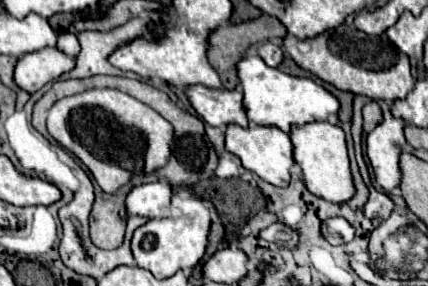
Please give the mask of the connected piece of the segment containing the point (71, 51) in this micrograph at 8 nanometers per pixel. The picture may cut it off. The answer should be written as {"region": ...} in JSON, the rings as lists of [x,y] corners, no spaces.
{"region":[[[62,33],[58,35],[58,49],[68,53],[70,57],[76,57],[80,53],[80,41],[74,33]]]}

